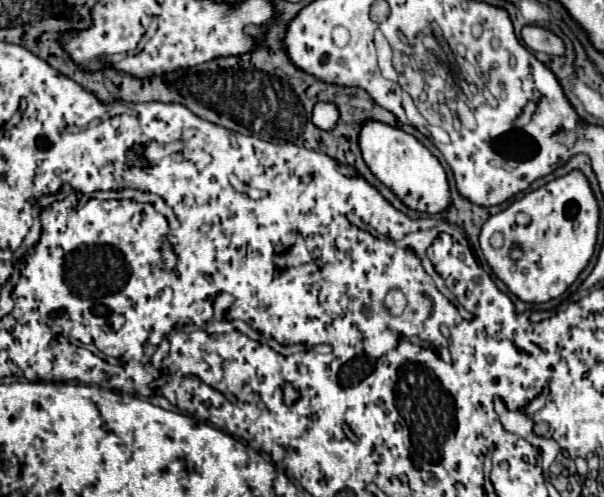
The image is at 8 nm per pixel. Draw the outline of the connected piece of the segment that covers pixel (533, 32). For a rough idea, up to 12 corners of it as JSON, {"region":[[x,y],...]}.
{"region":[[535,25],[521,29],[521,41],[531,51],[561,55],[563,41]]}

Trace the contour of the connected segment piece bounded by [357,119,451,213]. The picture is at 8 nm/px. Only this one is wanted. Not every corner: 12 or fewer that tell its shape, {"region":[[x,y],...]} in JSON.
{"region":[[367,119],[363,161],[409,209],[451,205],[445,169],[413,135]]}

